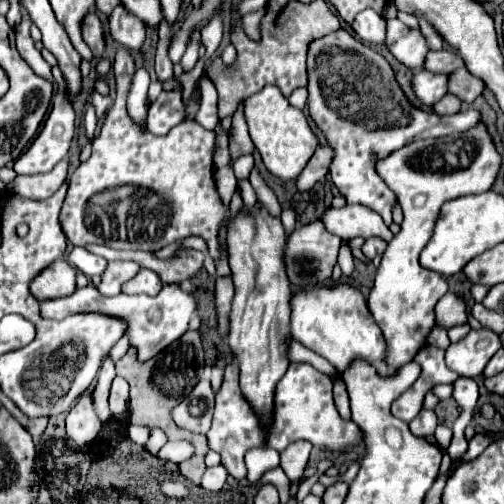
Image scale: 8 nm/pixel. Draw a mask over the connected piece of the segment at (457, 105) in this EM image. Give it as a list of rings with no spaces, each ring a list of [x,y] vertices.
[[[447,94],[447,96],[443,96],[435,106],[433,106],[433,110],[437,112],[437,114],[457,114],[459,110],[461,110],[461,100],[457,98],[457,96],[453,96],[453,94]]]

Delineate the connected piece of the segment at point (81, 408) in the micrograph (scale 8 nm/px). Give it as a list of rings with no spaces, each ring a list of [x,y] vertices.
[[[87,390],[87,394],[81,394],[67,414],[67,434],[77,446],[85,446],[97,438],[101,428],[103,422],[95,414],[93,396],[91,390]]]

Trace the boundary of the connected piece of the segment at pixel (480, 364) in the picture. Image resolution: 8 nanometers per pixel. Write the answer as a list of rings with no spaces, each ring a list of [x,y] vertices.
[[[491,328],[471,330],[465,338],[447,348],[447,366],[465,378],[477,378],[483,368],[501,348],[501,338]]]

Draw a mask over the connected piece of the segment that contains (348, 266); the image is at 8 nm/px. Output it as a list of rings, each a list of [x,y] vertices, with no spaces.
[[[347,240],[341,242],[341,252],[339,252],[339,266],[343,270],[343,276],[349,276],[353,272],[353,260],[351,260],[351,248],[347,244]]]

